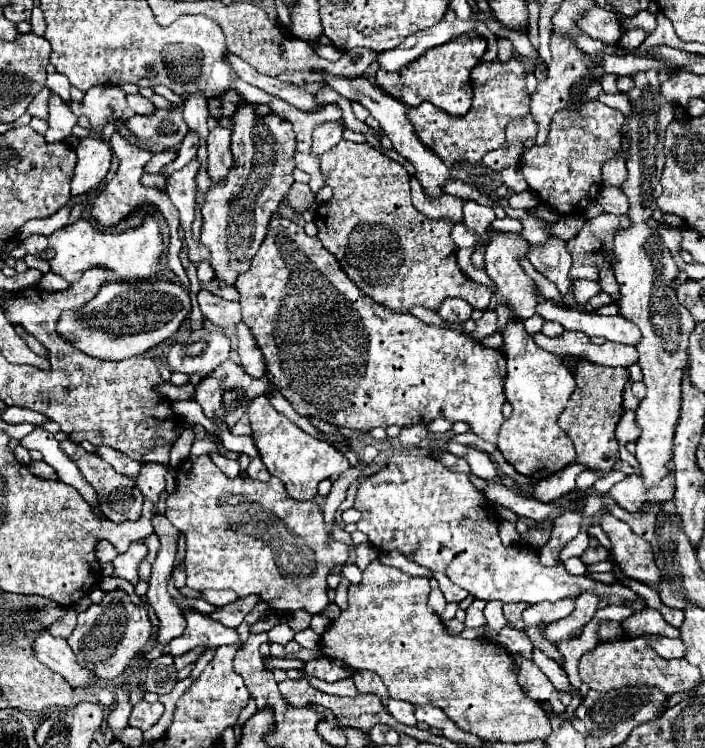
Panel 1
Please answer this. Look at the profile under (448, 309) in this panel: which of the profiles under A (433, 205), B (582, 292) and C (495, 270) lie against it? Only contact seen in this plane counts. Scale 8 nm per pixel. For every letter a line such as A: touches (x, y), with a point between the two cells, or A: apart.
A: apart
B: apart
C: apart

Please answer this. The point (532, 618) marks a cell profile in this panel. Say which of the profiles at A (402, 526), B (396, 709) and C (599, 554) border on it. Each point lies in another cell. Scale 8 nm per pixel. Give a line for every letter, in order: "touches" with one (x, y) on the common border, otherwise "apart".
A: touches (554, 601)
B: apart
C: apart

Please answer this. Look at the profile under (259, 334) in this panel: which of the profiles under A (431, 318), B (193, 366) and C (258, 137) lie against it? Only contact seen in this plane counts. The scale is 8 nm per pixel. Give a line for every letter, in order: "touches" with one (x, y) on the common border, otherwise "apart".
A: touches (426, 322)
B: apart
C: touches (257, 250)

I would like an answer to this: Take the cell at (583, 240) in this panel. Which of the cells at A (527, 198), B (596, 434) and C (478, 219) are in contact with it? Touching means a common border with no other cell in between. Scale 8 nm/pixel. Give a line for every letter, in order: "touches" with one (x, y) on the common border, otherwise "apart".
A: apart
B: apart
C: apart

